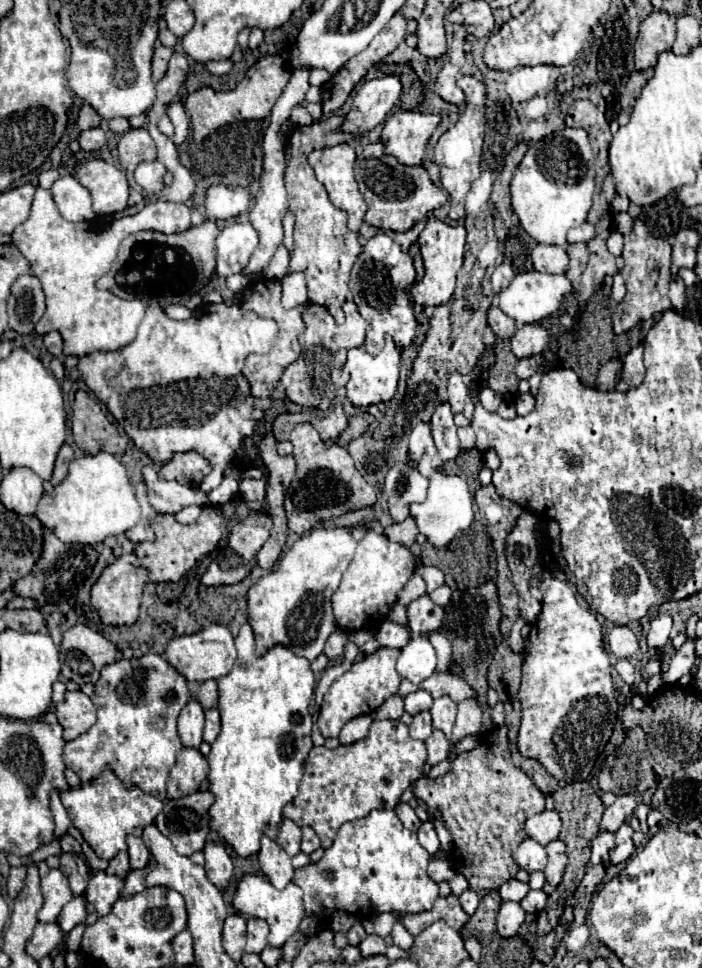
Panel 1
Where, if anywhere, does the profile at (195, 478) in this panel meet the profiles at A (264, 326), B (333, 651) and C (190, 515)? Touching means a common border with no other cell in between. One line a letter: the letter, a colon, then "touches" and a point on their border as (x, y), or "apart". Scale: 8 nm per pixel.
A: touches (193, 451)
B: apart
C: apart

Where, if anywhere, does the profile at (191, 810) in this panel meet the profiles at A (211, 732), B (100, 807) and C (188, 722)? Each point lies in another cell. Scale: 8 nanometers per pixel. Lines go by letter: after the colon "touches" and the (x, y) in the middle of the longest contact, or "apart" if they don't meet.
A: apart
B: touches (159, 812)
C: apart

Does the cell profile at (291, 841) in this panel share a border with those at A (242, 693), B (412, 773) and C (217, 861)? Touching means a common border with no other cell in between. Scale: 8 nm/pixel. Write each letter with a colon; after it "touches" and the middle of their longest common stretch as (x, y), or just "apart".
A: touches (278, 828)
B: touches (292, 821)
C: apart

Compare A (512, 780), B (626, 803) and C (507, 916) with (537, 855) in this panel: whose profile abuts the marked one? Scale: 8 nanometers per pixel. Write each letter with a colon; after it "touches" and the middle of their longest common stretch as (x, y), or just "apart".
A: touches (513, 856)
B: apart
C: apart

